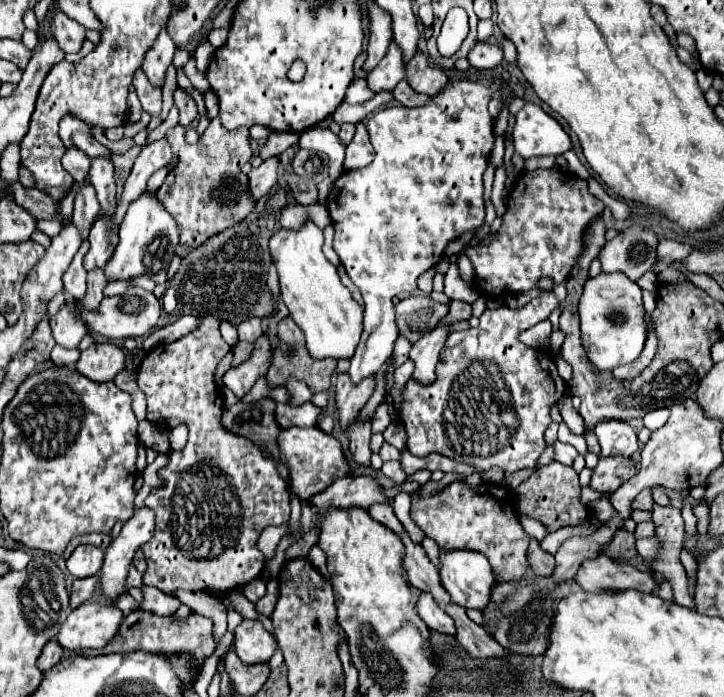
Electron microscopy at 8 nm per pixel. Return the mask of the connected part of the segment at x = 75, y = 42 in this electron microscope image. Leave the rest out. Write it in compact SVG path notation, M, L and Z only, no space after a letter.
M53 9L51 13L51 19L49 19L49 25L51 25L51 31L59 43L59 47L65 51L65 53L77 53L83 39L85 39L85 27L75 23L73 19L69 19L61 9Z

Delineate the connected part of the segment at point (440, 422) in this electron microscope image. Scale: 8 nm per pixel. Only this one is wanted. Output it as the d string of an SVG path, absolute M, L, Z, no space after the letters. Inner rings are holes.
M543 293L517 311L509 307L485 309L475 329L453 331L441 351L435 381L431 385L423 385L415 383L411 377L401 389L403 401L397 415L407 431L407 449L417 457L435 451L459 463L467 463L479 473L485 473L491 467L501 467L505 473L513 473L525 467L537 469L537 461L547 447L545 429L551 423L549 409L567 393L567 384L558 374L554 358L521 343L519 333L547 319L557 305L559 301L555 295Z

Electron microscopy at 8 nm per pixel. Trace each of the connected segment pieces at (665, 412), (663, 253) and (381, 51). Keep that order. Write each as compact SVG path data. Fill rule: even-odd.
M661 407L661 409L655 409L655 411L649 411L649 413L643 417L645 427L647 427L649 431L655 431L655 429L663 427L663 425L667 423L667 419L669 419L669 409L667 409L667 407Z
M662 239L657 246L657 262L653 265L655 273L660 273L668 267L674 259L680 260L693 251L690 244L679 243L671 239Z
M369 3L369 19L371 19L371 35L369 35L369 47L367 47L367 61L363 63L365 75L369 75L375 65L385 57L389 41L391 41L391 15L387 11L379 9L377 3Z

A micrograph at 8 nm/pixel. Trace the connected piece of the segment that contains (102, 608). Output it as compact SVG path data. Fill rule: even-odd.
M83 603L69 613L57 633L63 649L103 649L123 625L123 611L117 605Z

